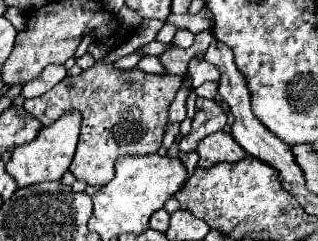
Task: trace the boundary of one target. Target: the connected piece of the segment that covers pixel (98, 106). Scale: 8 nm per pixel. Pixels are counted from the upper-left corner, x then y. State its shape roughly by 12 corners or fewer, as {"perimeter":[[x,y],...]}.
{"perimeter":[[96,62],[24,110],[82,114],[70,172],[114,178],[162,146],[180,76]]}

